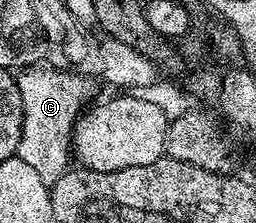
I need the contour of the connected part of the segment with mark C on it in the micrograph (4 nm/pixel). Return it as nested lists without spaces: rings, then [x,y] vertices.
[[[33,67],[17,74],[21,97],[21,135],[16,155],[35,168],[36,175],[51,186],[69,168],[73,125],[96,93],[95,78],[77,71]]]

